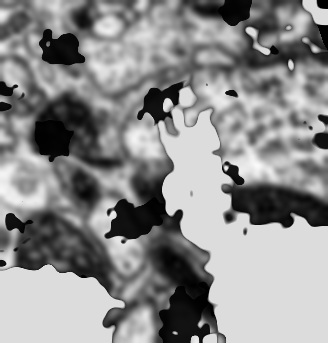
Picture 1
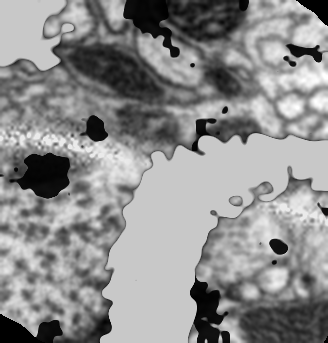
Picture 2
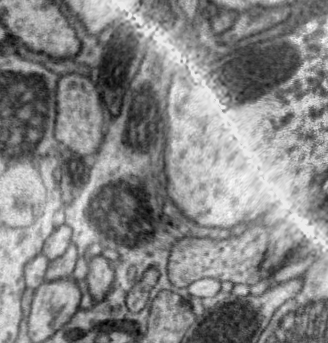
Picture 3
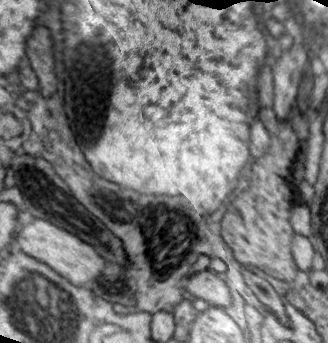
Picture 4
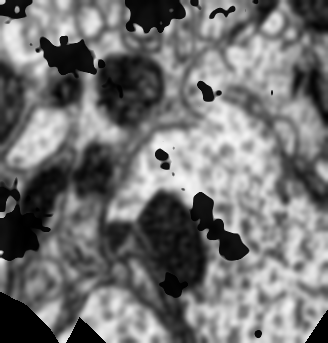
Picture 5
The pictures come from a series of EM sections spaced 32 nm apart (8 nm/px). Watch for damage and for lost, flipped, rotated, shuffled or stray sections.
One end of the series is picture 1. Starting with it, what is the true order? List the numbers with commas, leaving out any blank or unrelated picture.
1, 3, 5, 2, 4

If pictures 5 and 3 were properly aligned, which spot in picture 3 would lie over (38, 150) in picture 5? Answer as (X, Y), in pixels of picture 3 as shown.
(84, 102)

